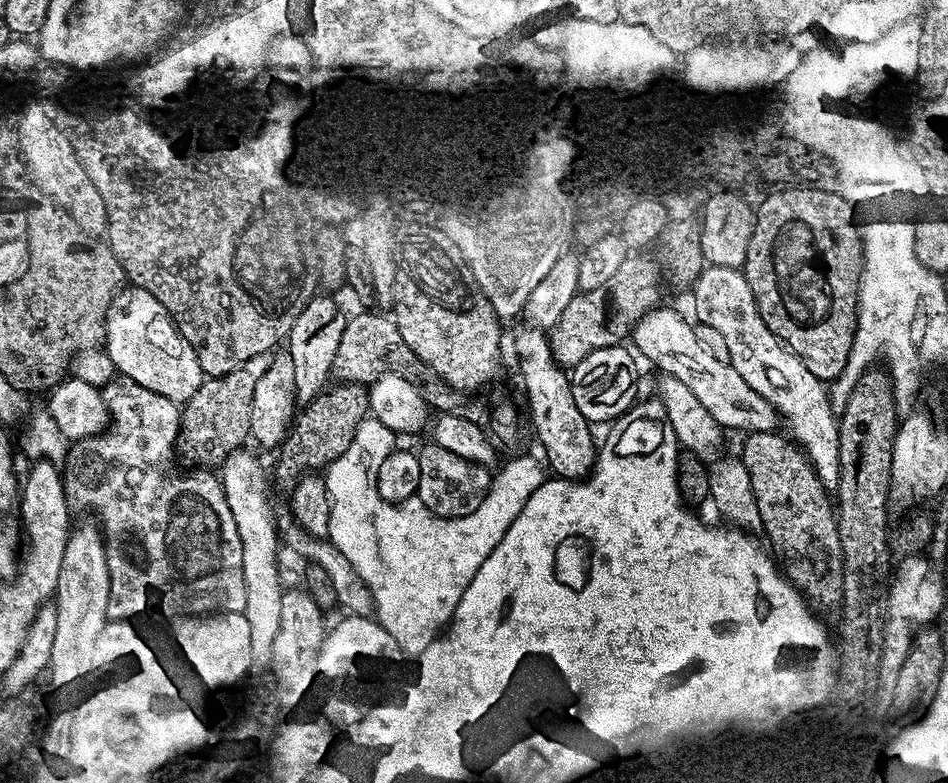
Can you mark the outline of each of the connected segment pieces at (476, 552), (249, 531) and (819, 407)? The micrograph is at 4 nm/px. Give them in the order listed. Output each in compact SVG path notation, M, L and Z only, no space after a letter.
M366 418L354 434L350 450L328 465L326 483L330 498L330 530L327 539L346 556L370 590L376 606L375 619L388 631L390 638L394 638L397 649L411 658L418 658L451 621L462 594L466 594L466 586L470 586L474 574L478 574L482 562L486 562L494 546L502 542L502 534L510 530L510 522L522 514L526 498L530 498L530 494L534 494L534 490L544 484L546 468L532 456L516 456L497 476L495 473L491 477L488 493L478 510L465 516L436 516L426 505L411 499L399 505L398 519L394 518L393 505L389 501L374 496L376 475L384 459L397 447L396 440L397 433L391 432L374 418Z
M234 451L224 459L218 472L218 479L224 485L230 514L234 514L234 522L238 526L238 538L242 538L242 574L246 578L246 606L243 614L246 622L250 622L252 663L257 669L267 669L272 663L274 637L278 632L278 621L282 615L282 594L285 589L280 585L280 568L276 565L276 548L278 549L276 524L273 513L268 513L268 500L264 497L264 468L250 453L244 451Z
M705 267L696 279L696 283L692 285L690 295L696 303L697 317L695 319L706 326L714 326L714 330L722 334L722 342L726 342L728 351L727 362L732 364L734 370L738 370L738 374L751 389L756 390L773 407L783 427L788 427L787 435L795 441L800 451L812 463L812 468L816 471L824 489L836 489L840 477L840 459L838 458L840 425L837 413L832 407L829 389L825 381L814 378L814 374L810 374L810 370L802 366L800 359L781 344L780 339L766 326L766 322L762 322L758 314L758 306L754 302L754 294L750 294L750 286L746 282L743 271L738 268Z

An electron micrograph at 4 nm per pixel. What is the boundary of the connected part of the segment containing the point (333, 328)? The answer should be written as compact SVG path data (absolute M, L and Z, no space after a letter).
M316 294L311 297L286 337L286 351L290 354L290 362L294 364L296 403L300 406L309 404L329 383L338 342L342 340L347 320L347 315L340 313L340 308L332 301L335 299L331 295L320 295L324 296Z

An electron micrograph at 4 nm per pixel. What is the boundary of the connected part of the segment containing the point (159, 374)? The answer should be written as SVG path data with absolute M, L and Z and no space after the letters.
M135 286L125 287L112 299L104 320L102 348L119 375L138 382L138 386L146 386L146 390L154 390L154 394L162 394L162 398L177 402L189 400L206 379L194 350L182 338L162 302Z

